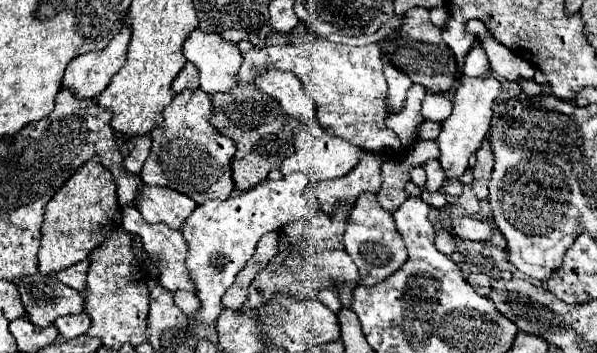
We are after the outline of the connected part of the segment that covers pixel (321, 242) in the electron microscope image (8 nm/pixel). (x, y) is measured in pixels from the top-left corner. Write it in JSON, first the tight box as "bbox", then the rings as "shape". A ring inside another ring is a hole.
{"bbox":[241,193,357,309],"shape":[[[313,193],[309,201],[315,209],[315,215],[283,227],[279,233],[279,255],[275,255],[253,279],[249,287],[249,299],[241,309],[257,309],[275,293],[289,293],[295,299],[317,299],[317,293],[331,281],[357,281],[357,267],[343,245],[345,219],[351,211],[351,205],[343,205],[333,217],[327,217]]]}

